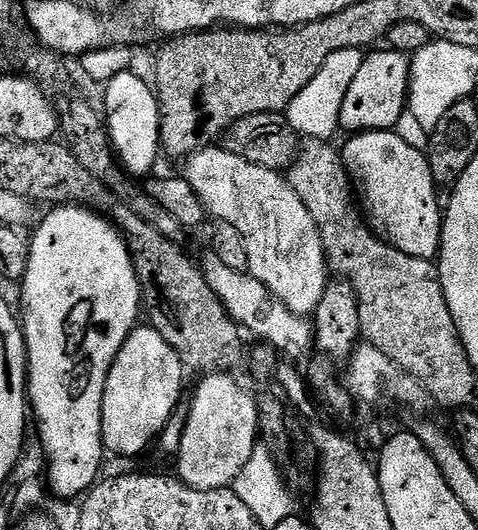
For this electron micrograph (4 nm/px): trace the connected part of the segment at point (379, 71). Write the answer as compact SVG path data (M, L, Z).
M382 51L364 55L361 70L357 70L357 75L349 86L349 94L345 94L345 102L341 102L339 127L344 133L385 132L394 129L397 118L408 111L411 91L410 59L402 52Z

